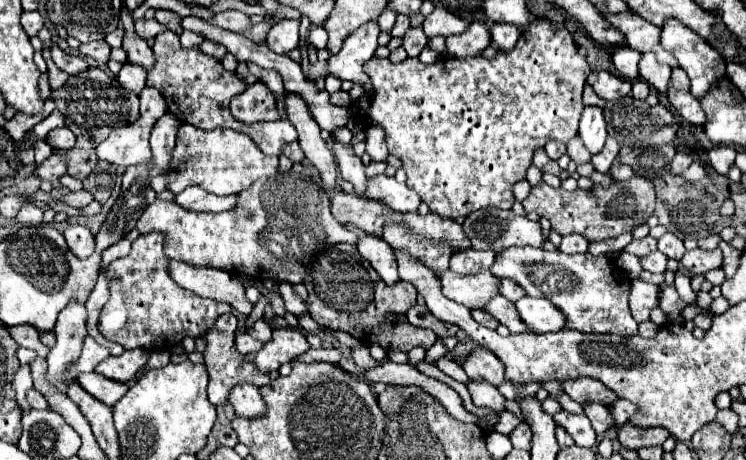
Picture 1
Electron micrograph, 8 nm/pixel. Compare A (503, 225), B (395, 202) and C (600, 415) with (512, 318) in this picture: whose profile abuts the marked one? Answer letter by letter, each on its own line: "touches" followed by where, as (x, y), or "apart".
A: apart
B: apart
C: apart

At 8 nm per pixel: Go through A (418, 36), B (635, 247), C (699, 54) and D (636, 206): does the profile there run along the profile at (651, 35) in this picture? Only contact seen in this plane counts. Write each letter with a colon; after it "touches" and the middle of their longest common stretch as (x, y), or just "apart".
A: apart
B: apart
C: touches (666, 49)
D: apart

